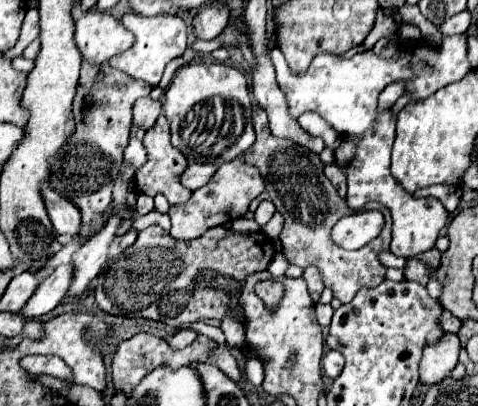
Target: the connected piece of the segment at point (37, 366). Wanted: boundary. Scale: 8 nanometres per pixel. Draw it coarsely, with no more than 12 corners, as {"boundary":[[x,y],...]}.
{"boundary":[[25,355],[19,365],[27,373],[47,373],[65,381],[73,371],[51,355]]}

